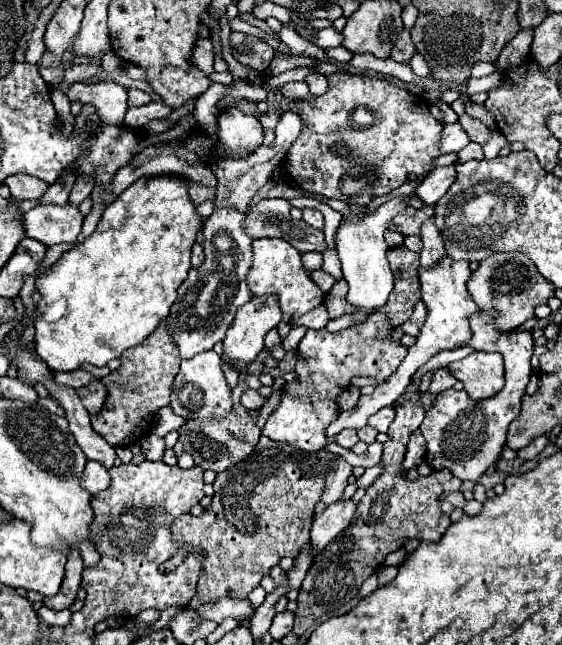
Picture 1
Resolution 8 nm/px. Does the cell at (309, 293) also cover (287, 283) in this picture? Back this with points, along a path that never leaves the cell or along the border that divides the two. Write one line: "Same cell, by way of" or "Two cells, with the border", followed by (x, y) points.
Same cell, by way of (296, 284)

